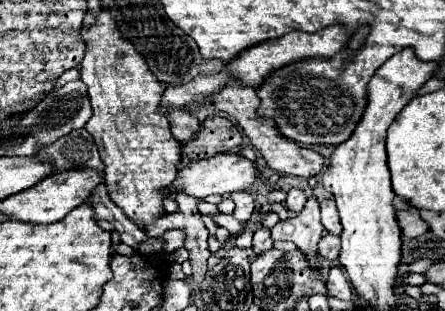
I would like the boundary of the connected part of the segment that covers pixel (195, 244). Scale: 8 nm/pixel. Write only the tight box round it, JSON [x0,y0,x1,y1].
[145,194,209,284]

